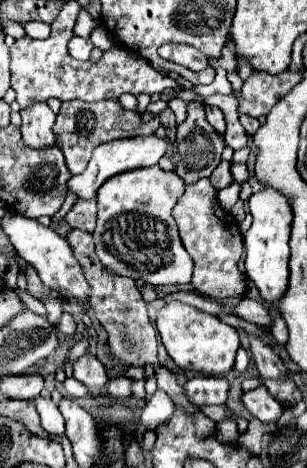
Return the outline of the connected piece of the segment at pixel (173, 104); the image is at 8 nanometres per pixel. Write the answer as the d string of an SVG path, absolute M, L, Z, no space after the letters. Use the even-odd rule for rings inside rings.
M172 99L168 105L170 105L170 109L176 113L178 123L182 123L182 121L188 117L188 103L186 103L186 101L182 101L182 99Z

